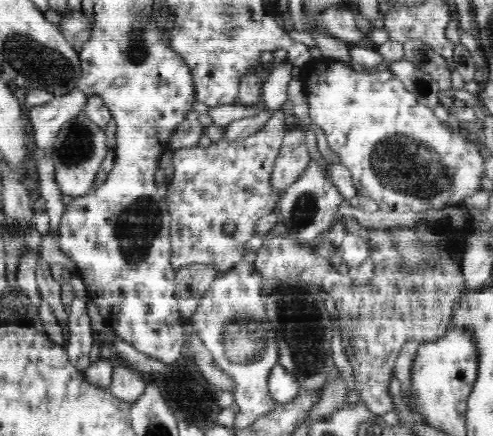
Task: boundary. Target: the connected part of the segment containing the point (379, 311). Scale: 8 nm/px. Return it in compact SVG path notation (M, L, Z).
M367 229L366 233L375 265L368 283L354 284L349 273L342 275L330 263L314 261L313 248L289 237L265 239L256 255L256 267L264 271L267 280L316 281L322 287L319 291L332 295L338 310L343 350L353 369L355 390L371 414L380 420L393 409L389 385L400 350L408 340L416 340L420 345L433 342L447 332L455 297L464 289L464 274L460 264L452 263L448 256L433 266L408 272L400 266L403 258L393 243L390 229Z

